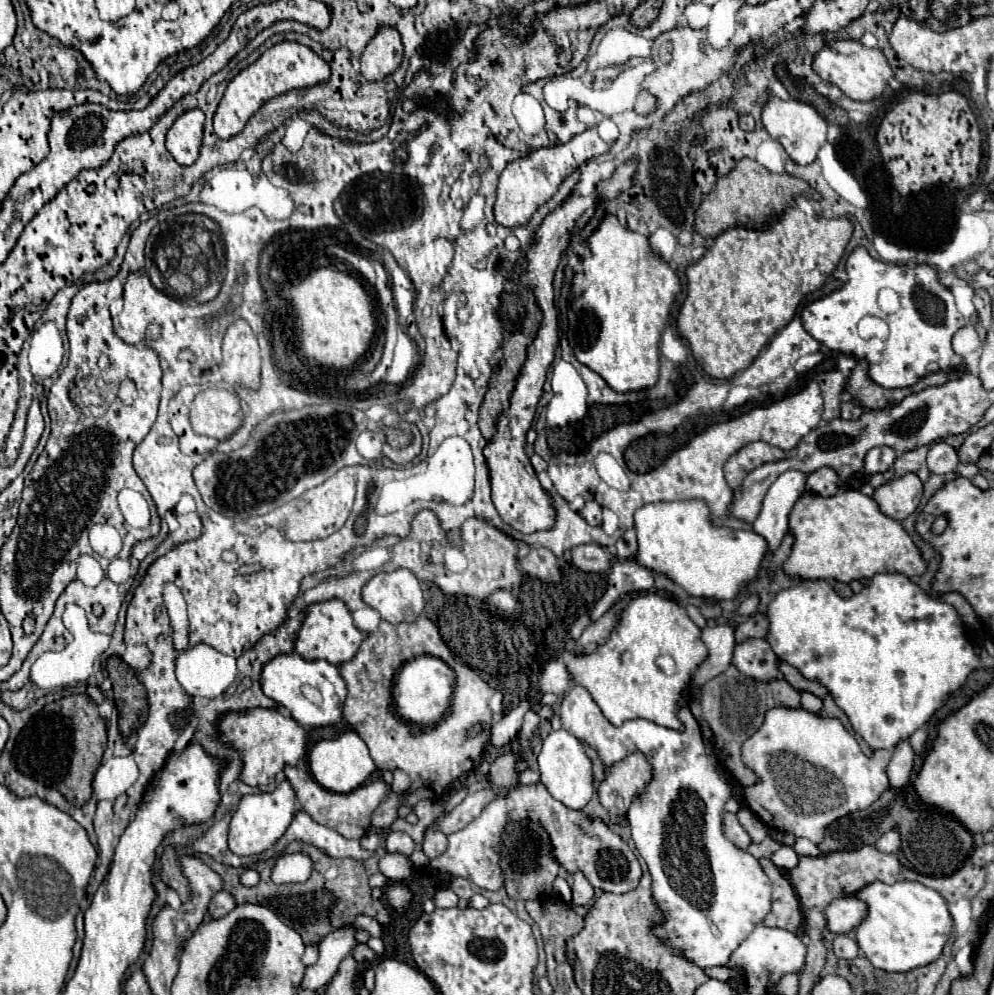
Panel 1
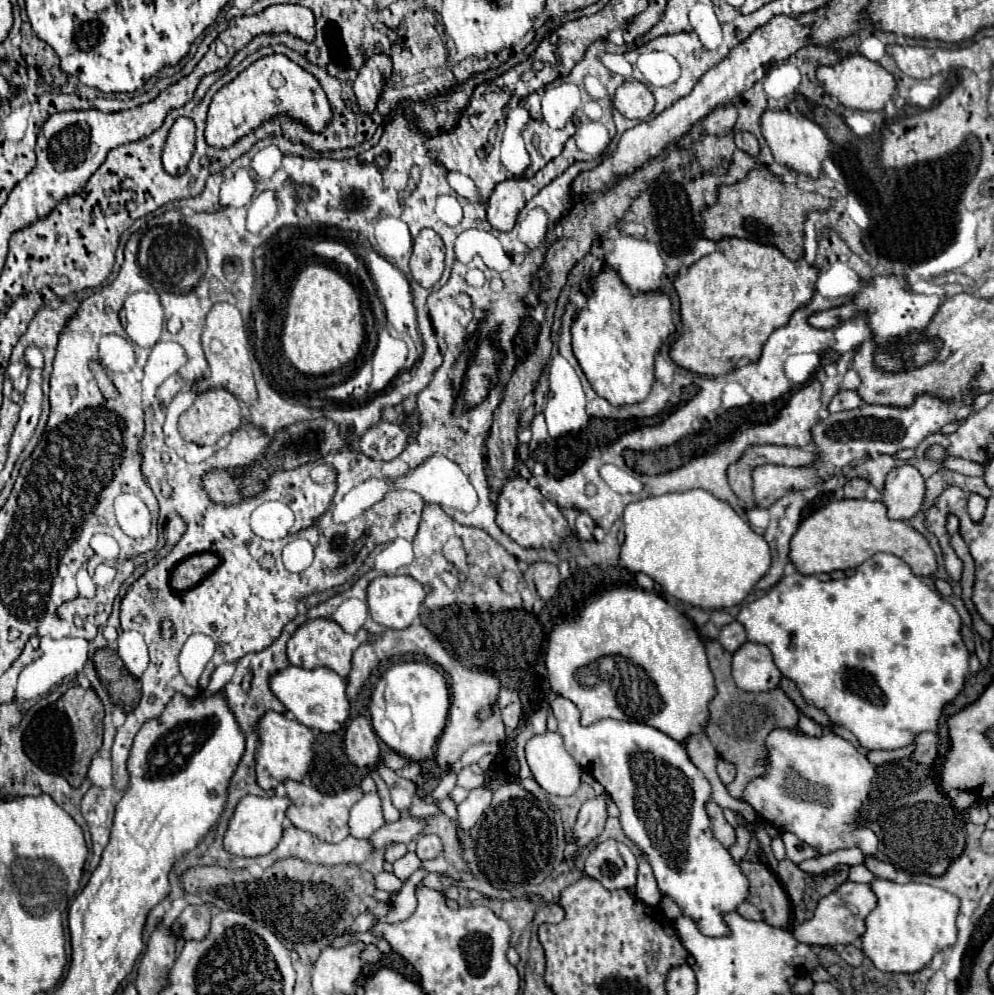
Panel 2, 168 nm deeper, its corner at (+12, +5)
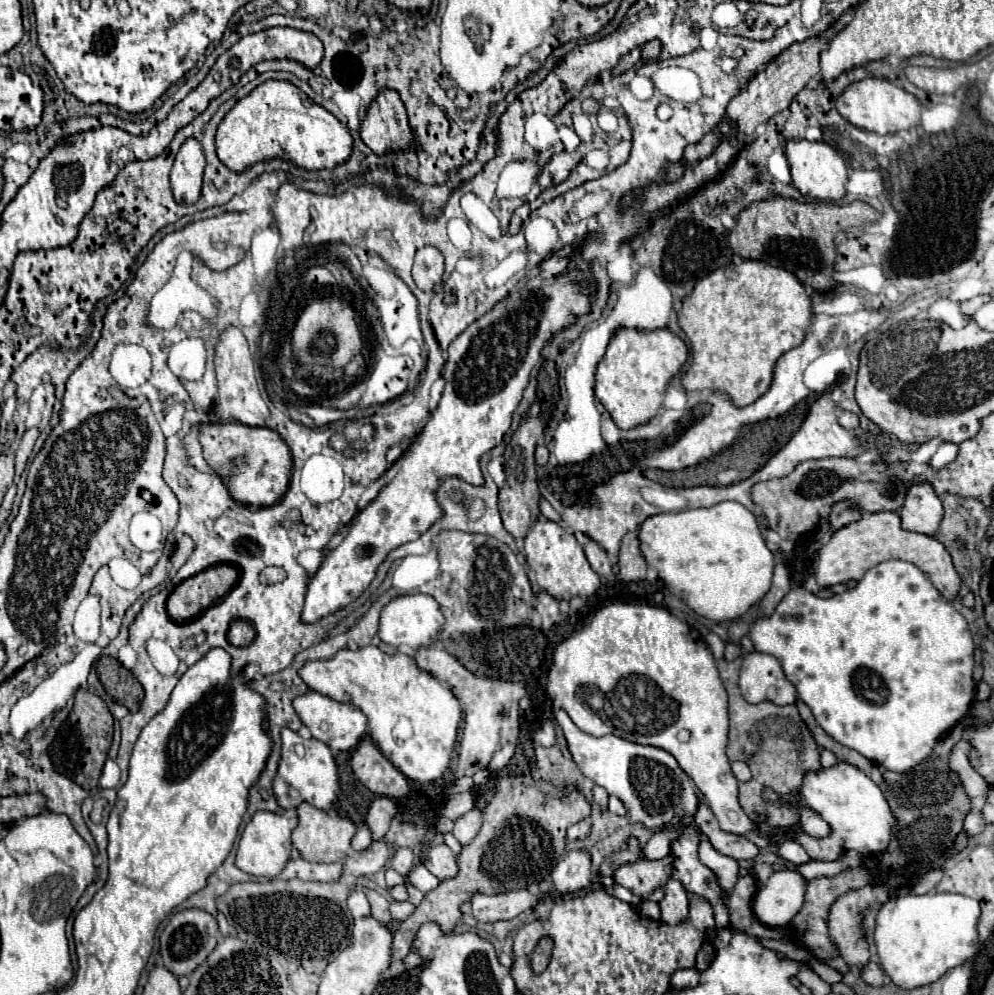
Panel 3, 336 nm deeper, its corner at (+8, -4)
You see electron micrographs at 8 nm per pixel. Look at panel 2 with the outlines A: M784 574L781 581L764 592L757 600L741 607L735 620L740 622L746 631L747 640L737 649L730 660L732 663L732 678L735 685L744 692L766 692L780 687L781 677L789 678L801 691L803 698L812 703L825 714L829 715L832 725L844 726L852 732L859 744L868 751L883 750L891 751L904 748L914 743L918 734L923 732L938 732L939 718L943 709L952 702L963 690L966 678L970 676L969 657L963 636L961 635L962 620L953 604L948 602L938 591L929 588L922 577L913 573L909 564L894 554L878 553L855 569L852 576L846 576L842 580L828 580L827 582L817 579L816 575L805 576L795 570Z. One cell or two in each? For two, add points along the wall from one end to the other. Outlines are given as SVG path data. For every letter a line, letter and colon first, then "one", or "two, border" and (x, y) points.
A: two, border (748, 641), (762, 643), (770, 651), (773, 662), (782, 676)

